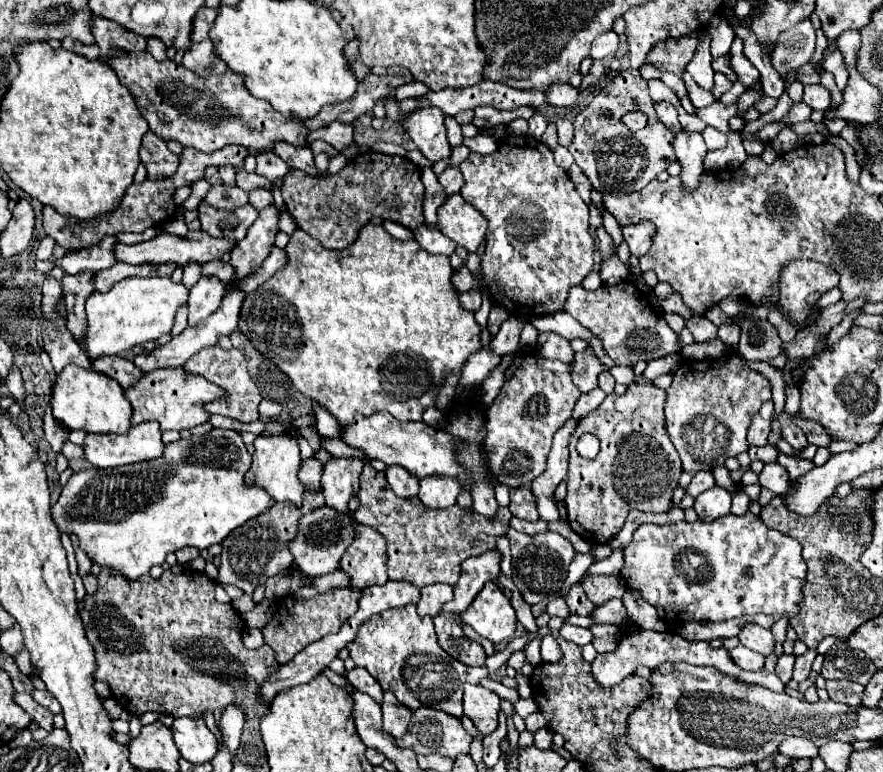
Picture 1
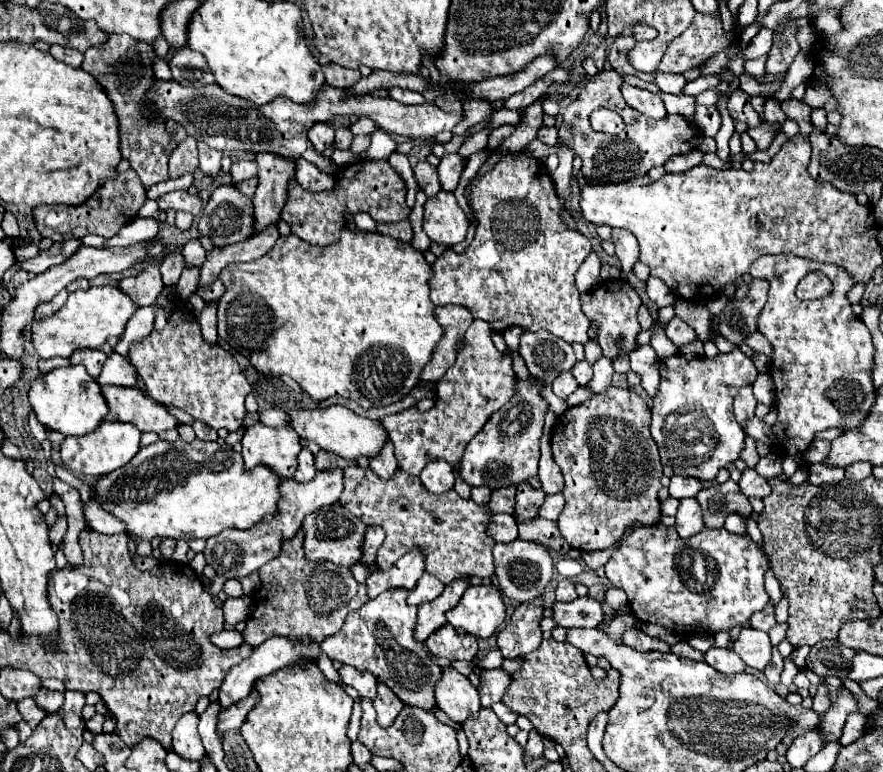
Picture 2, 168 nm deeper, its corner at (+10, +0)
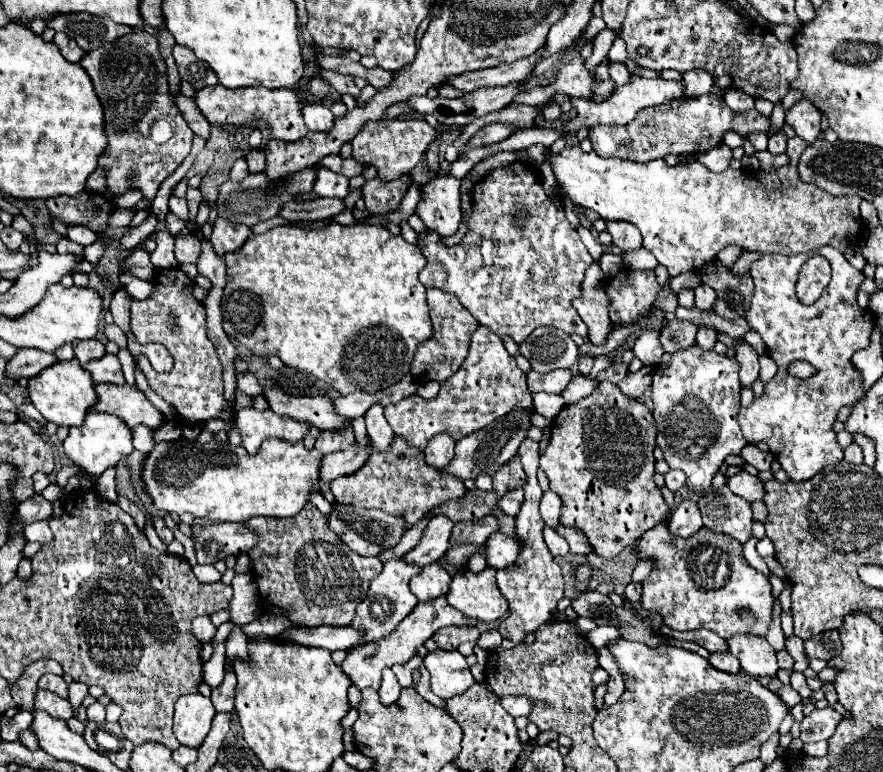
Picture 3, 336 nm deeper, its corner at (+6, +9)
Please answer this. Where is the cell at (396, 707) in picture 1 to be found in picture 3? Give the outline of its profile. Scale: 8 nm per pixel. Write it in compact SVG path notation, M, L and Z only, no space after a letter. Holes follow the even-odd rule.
M386 668L382 672L382 684L380 684L380 690L378 690L380 698L382 698L382 704L394 704L400 696L400 690L402 690L402 686L398 684L396 674L390 668Z

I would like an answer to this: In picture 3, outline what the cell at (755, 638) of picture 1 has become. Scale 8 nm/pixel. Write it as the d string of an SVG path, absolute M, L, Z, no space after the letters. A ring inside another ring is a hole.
M736 634L728 640L730 654L734 654L740 660L740 666L744 672L756 678L764 676L776 676L778 664L776 664L776 652L766 642L766 638L760 636L746 636Z

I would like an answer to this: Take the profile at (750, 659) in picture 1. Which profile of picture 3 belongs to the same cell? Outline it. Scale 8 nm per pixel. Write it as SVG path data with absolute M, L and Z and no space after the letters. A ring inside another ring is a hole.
M716 652L716 654L710 654L708 662L718 668L720 672L728 672L728 674L738 674L742 668L738 664L738 660L734 660L734 656L730 656L730 652Z

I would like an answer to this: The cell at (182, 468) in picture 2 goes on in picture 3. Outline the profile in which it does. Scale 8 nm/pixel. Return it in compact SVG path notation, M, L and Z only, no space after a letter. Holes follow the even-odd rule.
M278 438L266 440L260 450L250 456L242 446L232 446L230 442L160 442L148 454L144 462L144 482L154 506L162 512L184 514L190 512L196 518L210 518L214 522L244 522L254 516L296 516L310 500L310 494L322 490L320 486L320 462L322 454L316 448L306 448L300 444L288 444Z

